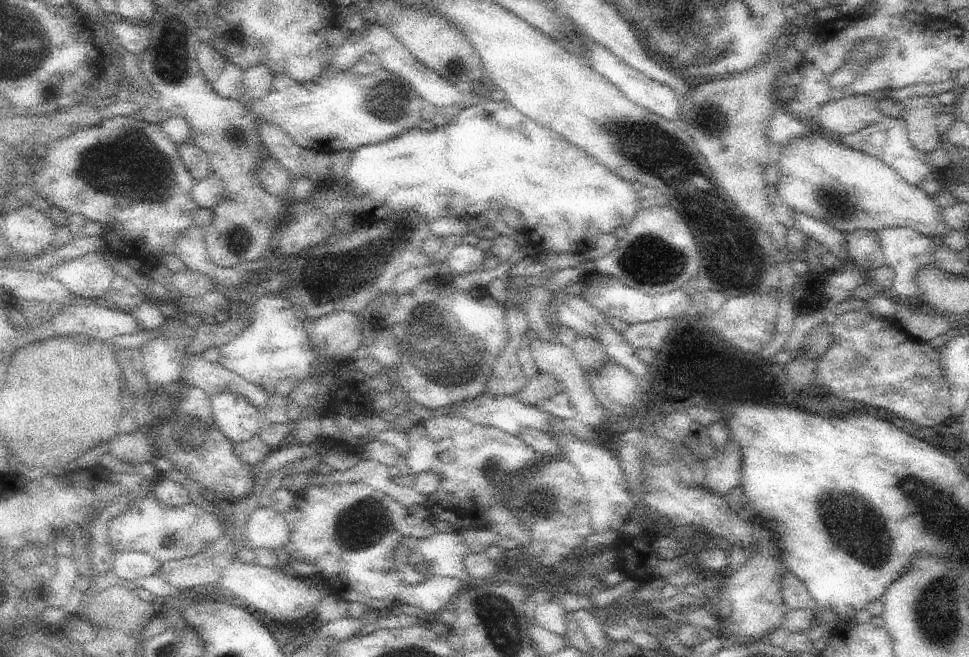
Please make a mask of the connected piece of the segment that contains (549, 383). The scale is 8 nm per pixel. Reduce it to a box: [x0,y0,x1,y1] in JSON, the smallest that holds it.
[515,371,564,406]

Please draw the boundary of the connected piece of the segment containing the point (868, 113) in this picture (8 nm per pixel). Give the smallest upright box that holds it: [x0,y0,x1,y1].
[820,95,883,134]

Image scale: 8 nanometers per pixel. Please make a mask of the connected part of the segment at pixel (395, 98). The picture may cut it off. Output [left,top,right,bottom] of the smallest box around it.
[249,67,426,153]

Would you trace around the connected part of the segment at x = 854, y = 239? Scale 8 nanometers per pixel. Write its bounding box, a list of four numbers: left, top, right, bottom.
[845,229,888,273]

